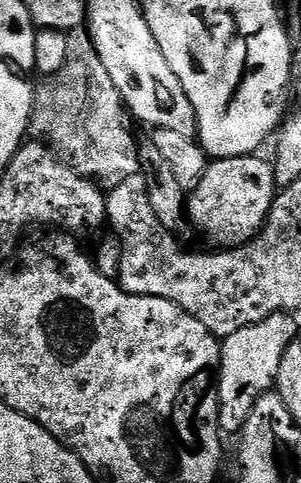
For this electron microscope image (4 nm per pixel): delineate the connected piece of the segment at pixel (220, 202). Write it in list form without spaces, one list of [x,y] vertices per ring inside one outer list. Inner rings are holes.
[[[260,156],[245,158],[217,158],[208,165],[207,171],[201,176],[197,188],[190,191],[186,199],[187,217],[212,242],[215,248],[243,246],[250,242],[267,223],[271,206],[275,203],[277,187],[275,185],[275,168],[270,161]]]

